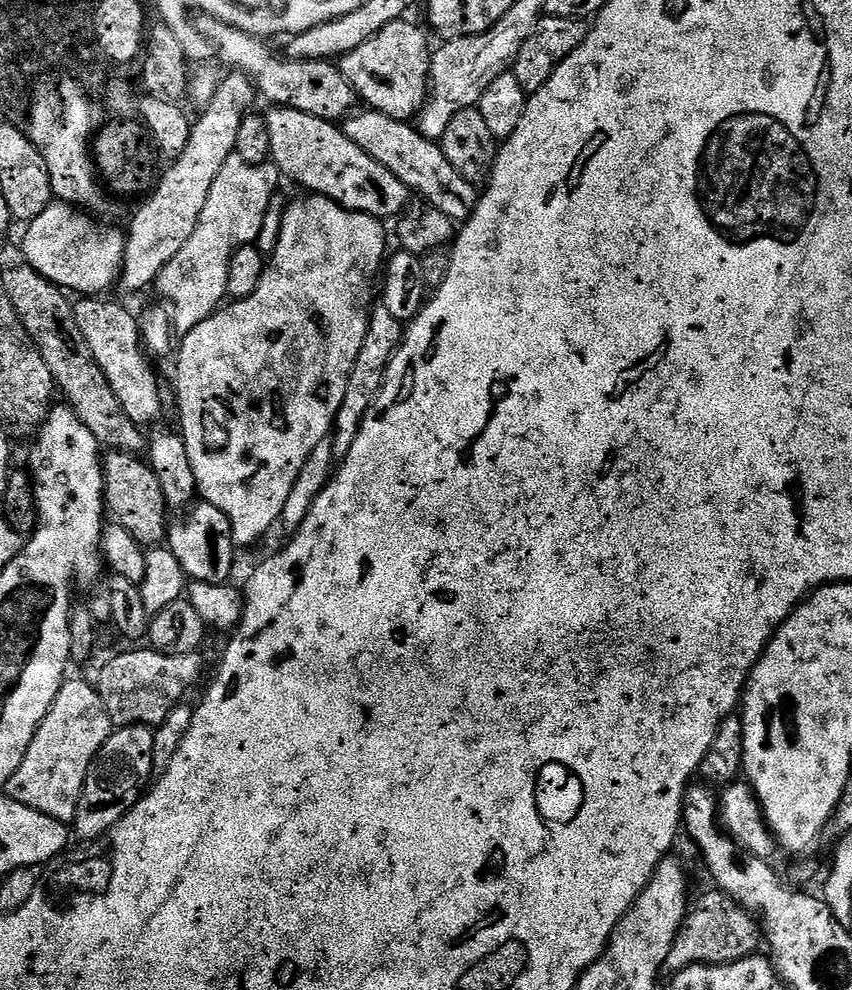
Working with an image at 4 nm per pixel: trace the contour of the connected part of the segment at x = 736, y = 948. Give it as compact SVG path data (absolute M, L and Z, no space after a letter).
M711 891L691 901L684 921L676 931L670 952L664 959L665 973L680 972L690 964L729 964L757 951L756 939L759 941L762 936L757 917L740 904L735 904L725 892Z

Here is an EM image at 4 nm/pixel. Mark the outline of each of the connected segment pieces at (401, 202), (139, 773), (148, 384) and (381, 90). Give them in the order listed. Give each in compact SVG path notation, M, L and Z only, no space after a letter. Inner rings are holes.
M293 108L271 109L266 119L270 126L270 146L277 168L304 190L348 208L351 212L364 212L368 216L399 217L409 207L410 190L397 176L390 174L362 146L350 142L343 127L331 120L314 118Z
M147 724L116 728L98 750L78 802L74 832L84 840L99 841L145 795L153 779L154 731Z
M108 298L81 299L84 301L75 305L76 321L84 335L86 346L90 346L90 354L94 354L94 362L98 362L102 374L106 374L106 382L110 382L118 402L122 402L122 410L126 410L126 414L130 414L130 418L135 424L149 426L148 424L154 423L164 412L164 388L160 385L160 376L152 369L151 362L153 363L153 361L140 338L140 325L137 317L131 316L122 305L104 299Z
M405 18L390 22L390 26L378 30L374 38L362 42L356 50L350 50L338 64L340 73L352 83L357 97L363 103L365 100L369 109L405 122L411 121L423 109L430 95L434 55L433 49L428 49L425 29L410 21Z

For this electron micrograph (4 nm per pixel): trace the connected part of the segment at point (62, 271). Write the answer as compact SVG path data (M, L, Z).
M53 202L42 210L42 214L27 221L22 247L30 266L60 289L69 293L104 294L120 279L126 236L123 231L119 232L108 224L99 224L88 216L91 215L87 211L71 204Z

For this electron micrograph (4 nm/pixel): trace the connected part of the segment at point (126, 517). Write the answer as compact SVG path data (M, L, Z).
M112 450L103 457L104 503L111 519L126 526L141 546L160 546L165 543L170 527L170 509L158 486L154 470L139 455Z

